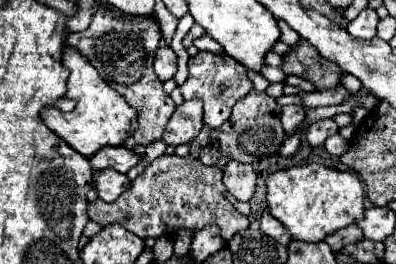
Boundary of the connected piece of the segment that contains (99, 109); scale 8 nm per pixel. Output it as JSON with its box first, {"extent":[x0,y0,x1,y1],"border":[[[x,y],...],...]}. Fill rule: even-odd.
{"extent":[43,47,137,159],"border":[[[65,47],[63,65],[71,71],[69,81],[67,81],[67,97],[75,99],[77,107],[71,113],[61,113],[53,107],[45,107],[43,109],[45,125],[57,137],[61,137],[71,149],[75,149],[77,153],[81,153],[87,159],[91,159],[93,153],[97,153],[103,147],[125,145],[125,141],[131,137],[131,131],[135,131],[135,127],[137,127],[137,111],[131,105],[127,105],[125,97],[119,95],[117,91],[113,91],[97,75],[95,67],[91,67],[91,63],[87,63],[87,59],[83,59],[83,55],[79,55],[79,51],[73,51],[73,47]]]}

